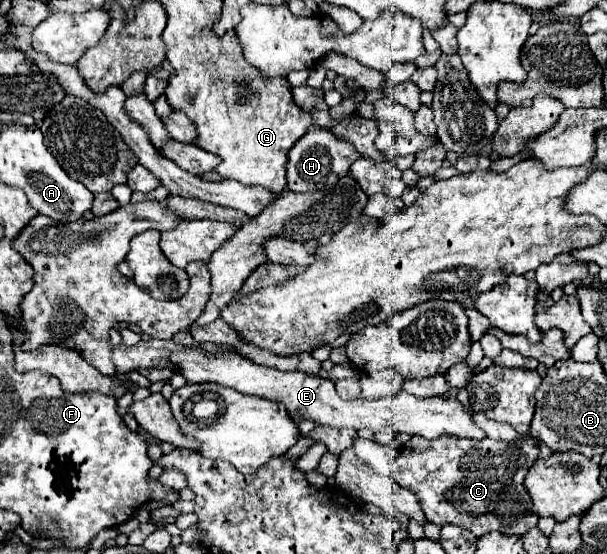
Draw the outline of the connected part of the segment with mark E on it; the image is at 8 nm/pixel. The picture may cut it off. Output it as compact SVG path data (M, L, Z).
M194 346L184 352L172 354L172 360L178 364L180 374L188 382L216 382L220 386L234 388L242 394L260 396L266 400L282 402L288 410L288 414L294 418L294 422L300 420L314 420L322 426L334 426L334 428L352 428L362 430L370 428L372 432L386 432L386 424L392 426L398 432L418 434L428 440L436 436L456 436L456 438L486 438L486 432L478 428L472 420L470 408L460 404L454 396L430 396L430 398L418 398L408 392L400 392L396 398L380 398L380 400L342 400L336 394L336 388L330 380L324 380L320 376L308 376L302 372L280 372L276 368L266 368L260 364L254 364L252 360L236 354L236 352L206 352L200 346Z

